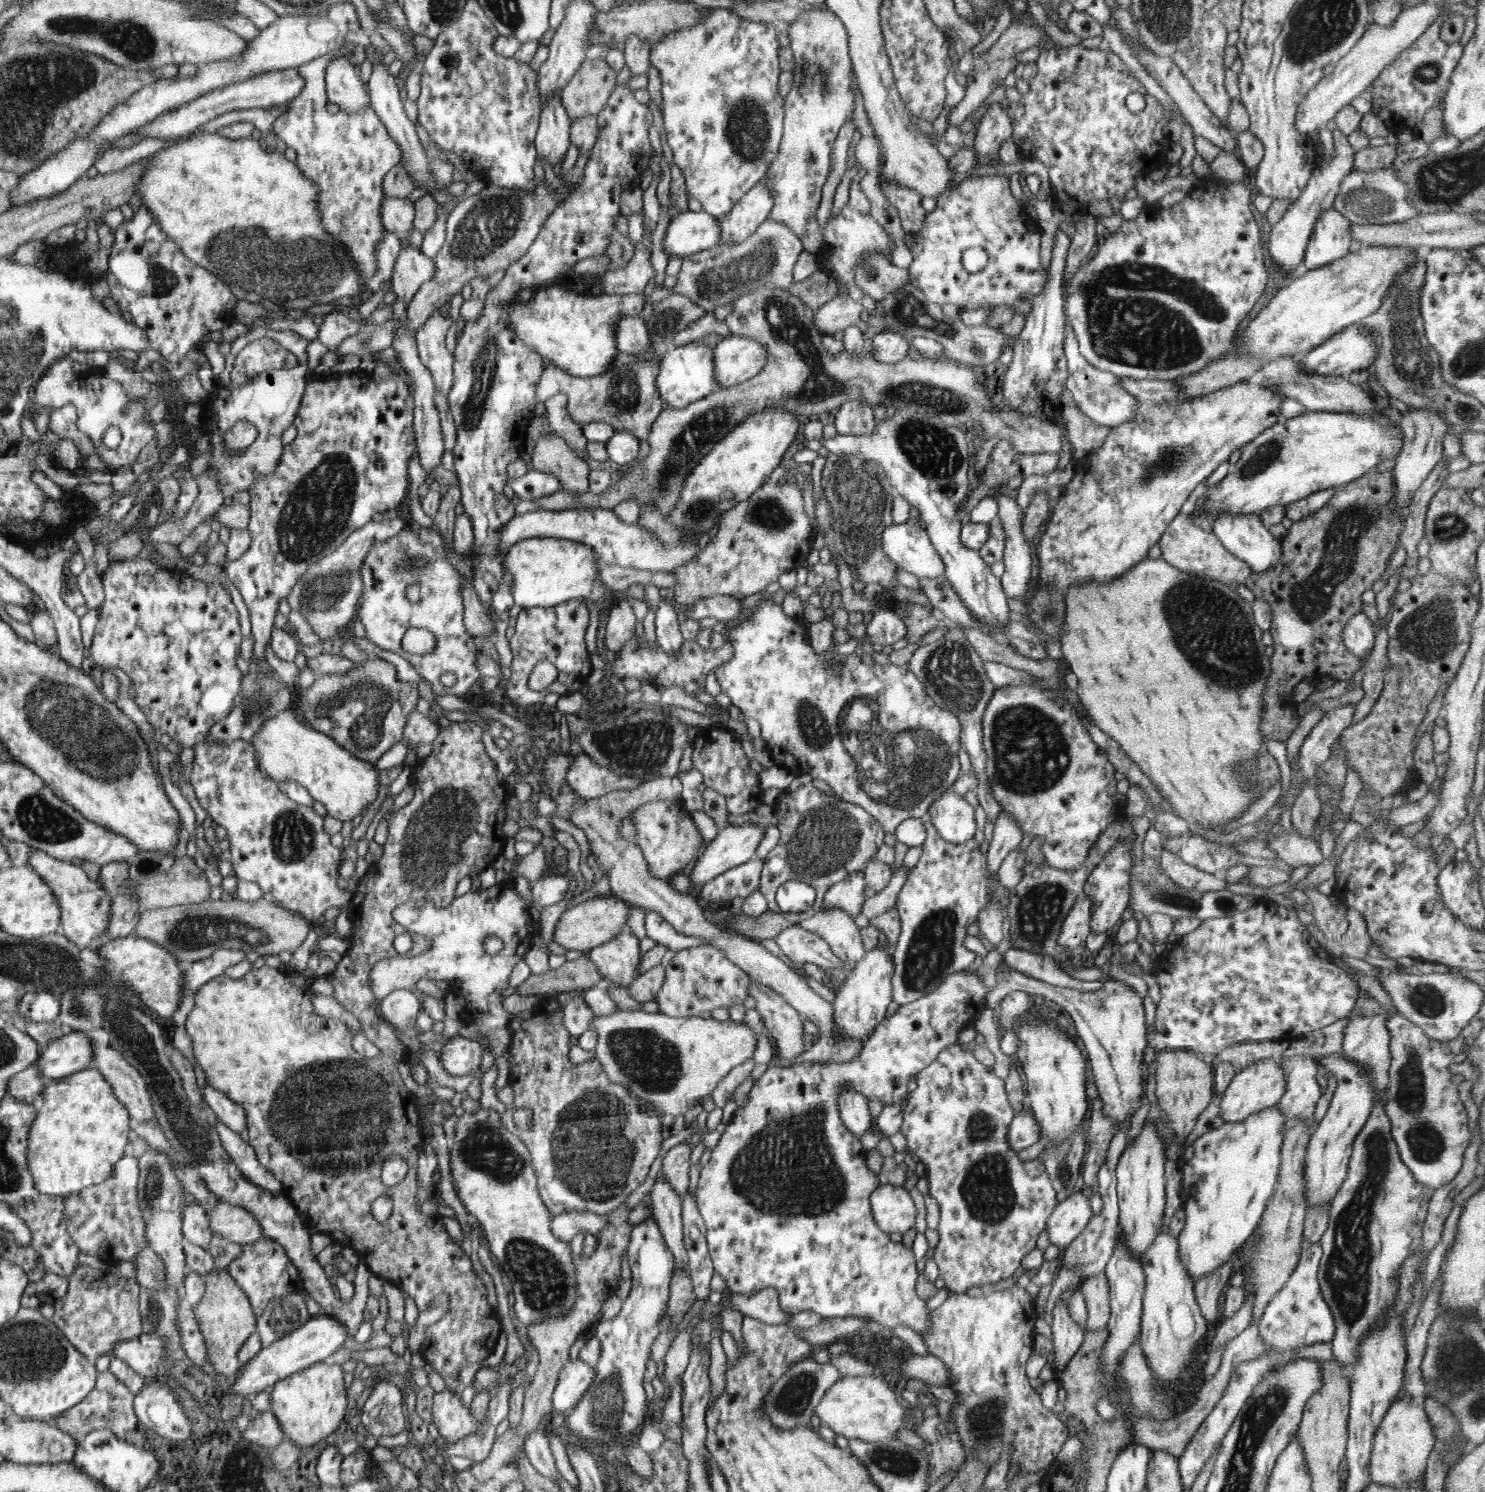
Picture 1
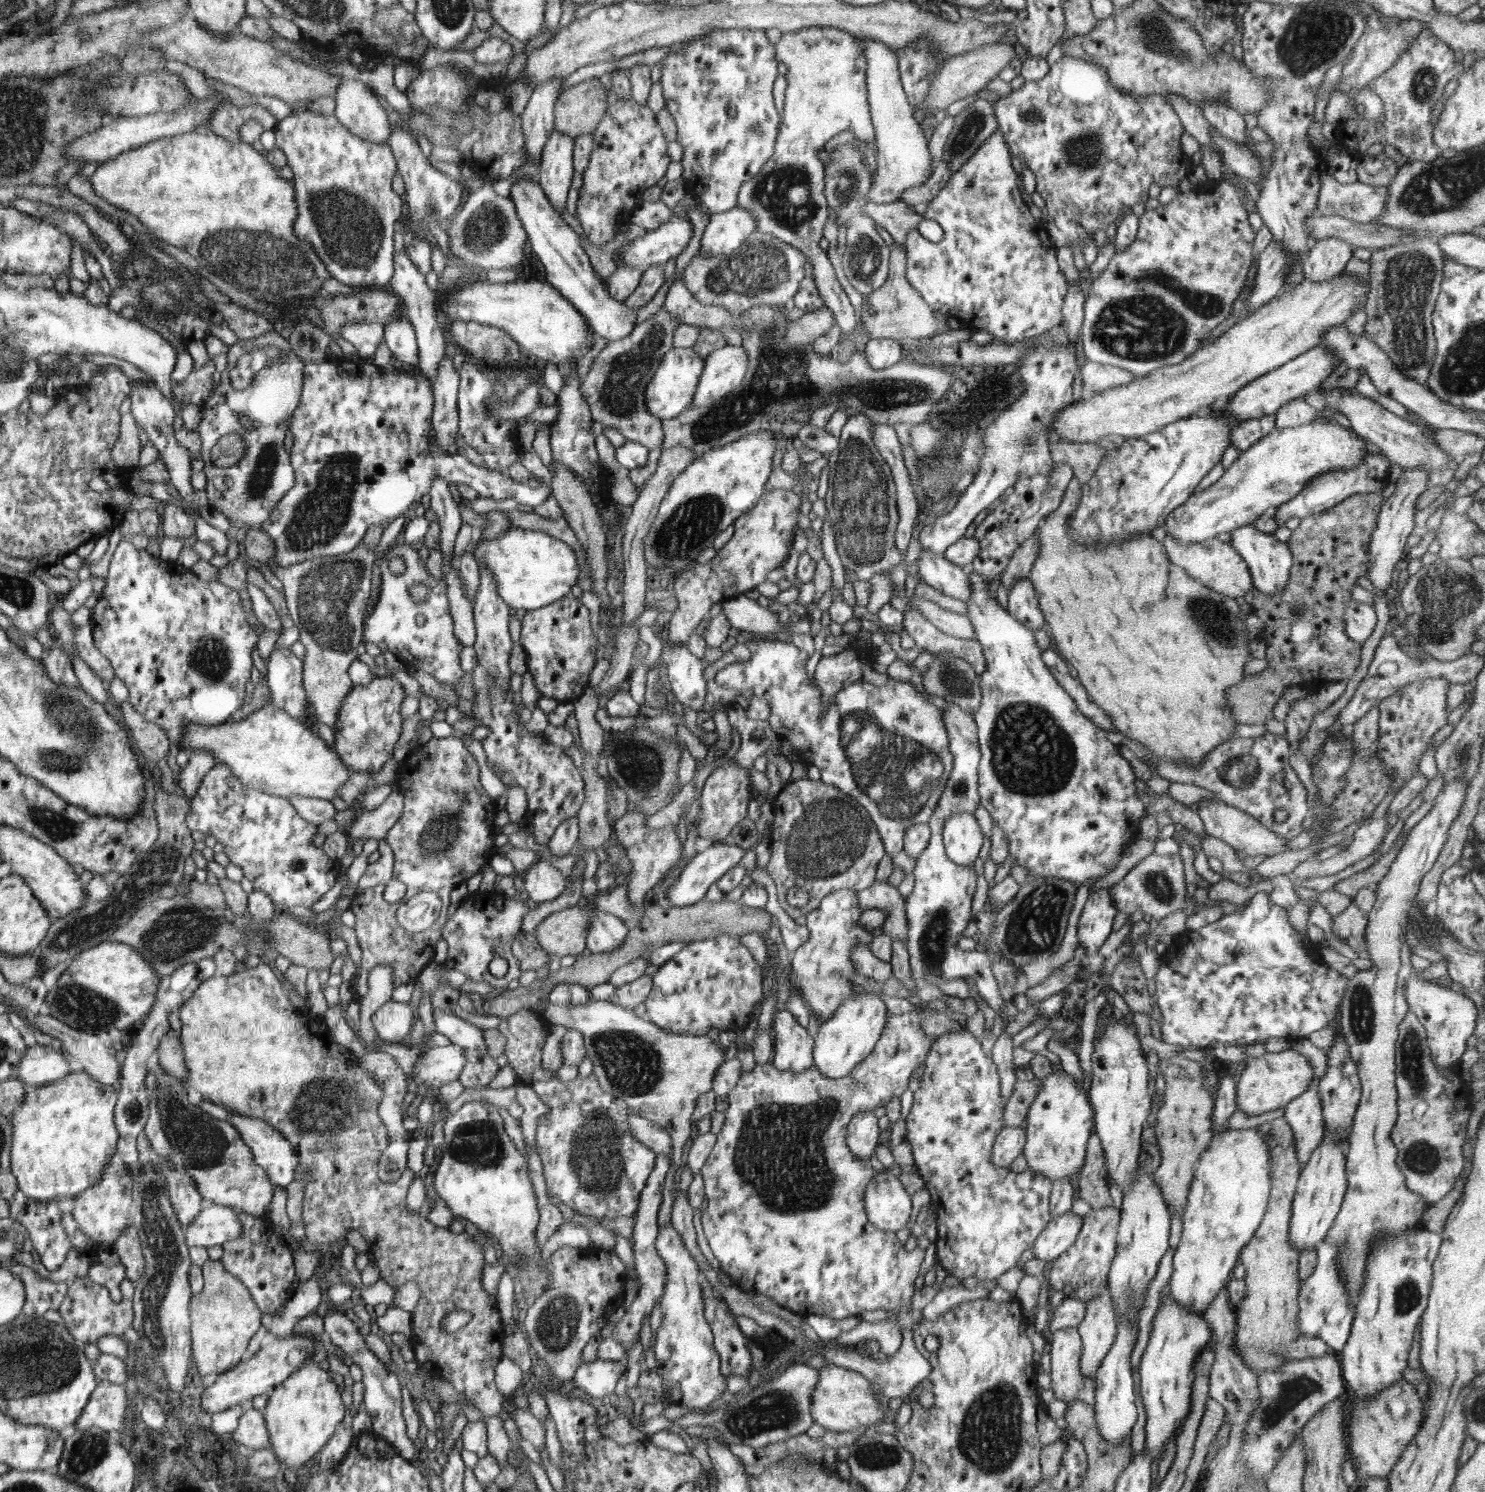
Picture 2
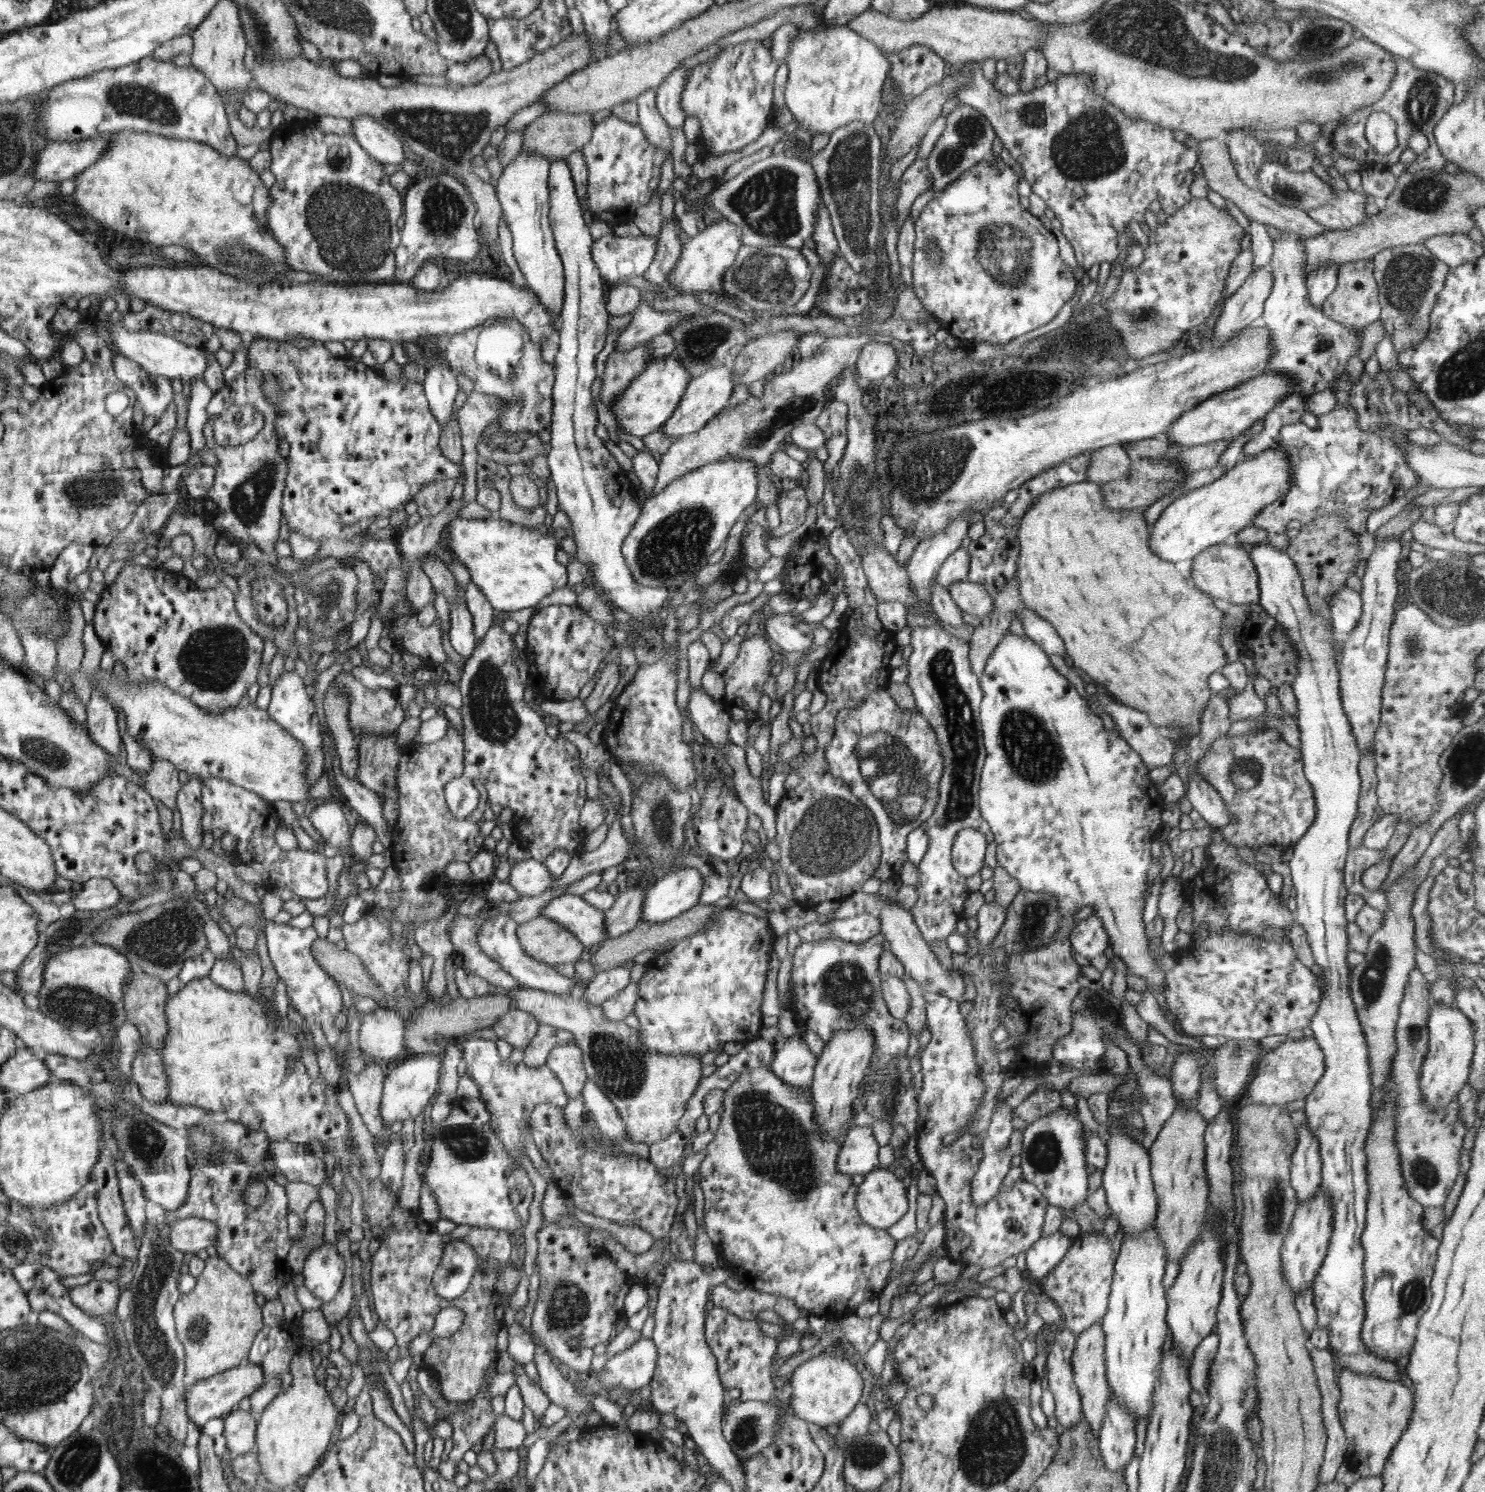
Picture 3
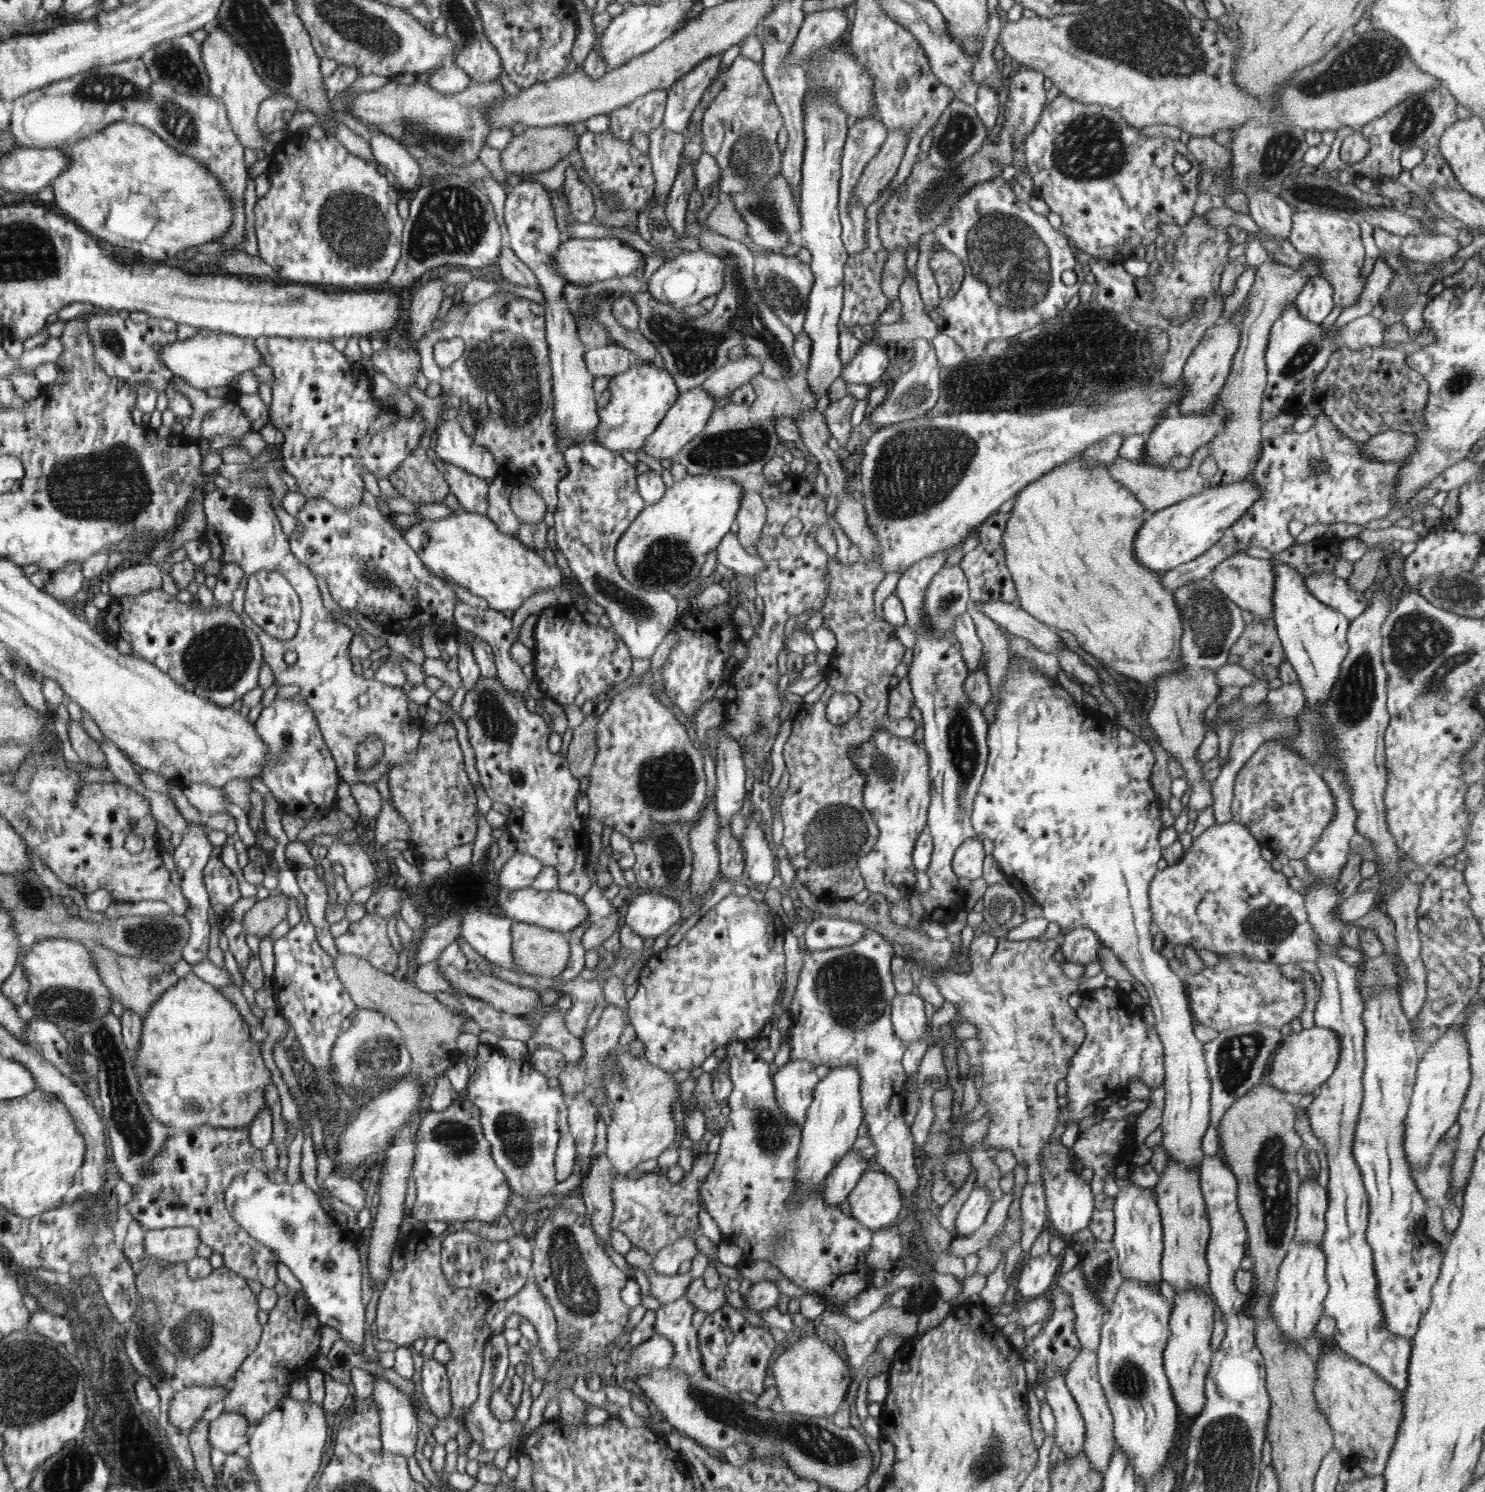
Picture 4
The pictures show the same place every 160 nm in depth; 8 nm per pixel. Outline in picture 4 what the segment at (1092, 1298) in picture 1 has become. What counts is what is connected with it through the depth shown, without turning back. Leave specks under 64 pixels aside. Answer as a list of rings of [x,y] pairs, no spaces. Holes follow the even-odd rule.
[[[1082,1347],[1080,1354],[1076,1356],[1076,1360],[1068,1365],[1065,1381],[1077,1402],[1079,1412],[1085,1423],[1083,1450],[1088,1455],[1093,1468],[1100,1471],[1103,1476],[1115,1447],[1115,1438],[1113,1436],[1113,1417],[1108,1406],[1108,1399],[1099,1381],[1096,1352]]]

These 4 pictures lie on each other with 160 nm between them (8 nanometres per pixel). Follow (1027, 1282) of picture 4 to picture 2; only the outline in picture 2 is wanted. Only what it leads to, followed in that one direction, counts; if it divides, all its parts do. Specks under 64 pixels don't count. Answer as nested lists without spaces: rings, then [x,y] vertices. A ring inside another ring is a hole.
[[[1071,1210],[1051,1219],[1033,1244],[1034,1258],[1046,1260],[1048,1264],[1055,1261],[1075,1243],[1082,1225],[1083,1217]]]

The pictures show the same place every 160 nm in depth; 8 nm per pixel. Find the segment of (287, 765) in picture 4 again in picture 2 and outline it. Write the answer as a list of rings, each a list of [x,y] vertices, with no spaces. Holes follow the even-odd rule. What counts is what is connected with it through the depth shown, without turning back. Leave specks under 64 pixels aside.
[[[274,647],[267,661],[267,683],[274,706],[305,722],[308,695],[302,676],[302,660],[289,647]]]

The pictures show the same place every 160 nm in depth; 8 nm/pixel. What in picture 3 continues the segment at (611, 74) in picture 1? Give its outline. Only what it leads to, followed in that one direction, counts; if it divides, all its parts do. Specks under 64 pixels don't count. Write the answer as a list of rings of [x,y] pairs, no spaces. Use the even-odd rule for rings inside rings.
[[[546,112],[526,127],[522,151],[545,156],[550,164],[556,159],[566,159],[574,151],[580,151],[593,138],[593,116],[591,114],[560,114]]]

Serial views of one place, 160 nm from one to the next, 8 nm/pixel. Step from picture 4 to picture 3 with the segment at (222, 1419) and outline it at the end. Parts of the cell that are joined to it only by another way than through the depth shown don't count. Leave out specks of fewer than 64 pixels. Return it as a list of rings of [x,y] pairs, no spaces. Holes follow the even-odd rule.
[[[238,1408],[229,1416],[223,1417],[223,1420],[223,1435],[226,1438],[228,1450],[234,1456],[250,1453],[256,1449],[257,1423],[250,1412]]]

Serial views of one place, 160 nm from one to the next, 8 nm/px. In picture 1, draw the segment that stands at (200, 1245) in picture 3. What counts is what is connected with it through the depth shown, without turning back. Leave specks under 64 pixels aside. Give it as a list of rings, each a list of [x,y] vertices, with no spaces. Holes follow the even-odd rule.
[[[219,1202],[209,1211],[209,1227],[220,1234],[230,1245],[241,1246],[265,1237],[264,1229],[257,1217],[238,1205]]]

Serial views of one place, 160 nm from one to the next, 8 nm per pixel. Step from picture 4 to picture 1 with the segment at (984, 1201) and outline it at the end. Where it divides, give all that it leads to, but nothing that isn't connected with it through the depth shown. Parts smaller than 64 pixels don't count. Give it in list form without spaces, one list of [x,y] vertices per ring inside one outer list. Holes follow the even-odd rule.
[[[1032,1110],[1020,1111],[1014,1115],[1008,1129],[1008,1142],[1018,1153],[1041,1139],[1041,1128]]]

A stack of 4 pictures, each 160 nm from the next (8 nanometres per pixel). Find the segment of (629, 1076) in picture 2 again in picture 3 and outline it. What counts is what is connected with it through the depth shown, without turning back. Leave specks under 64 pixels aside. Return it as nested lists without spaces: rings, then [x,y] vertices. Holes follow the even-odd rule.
[[[521,985],[520,989],[514,989],[514,991],[510,992],[510,994],[507,995],[513,998],[513,1000],[511,1000],[512,1009],[516,1008],[516,1009],[529,1012],[534,1016],[537,1016],[537,1019],[539,1021],[542,1021],[542,1024],[550,1025],[553,1026],[554,1028],[561,1028],[570,1031],[575,1036],[574,1041],[577,1045],[579,1045],[579,1047],[582,1049],[583,1052],[583,1063],[585,1066],[585,1072],[587,1078],[589,1080],[592,1080],[596,1084],[596,1086],[600,1088],[600,1090],[604,1092],[604,1094],[606,1094],[606,1096],[610,1099],[610,1102],[613,1102],[614,1106],[616,1106],[616,1108],[618,1109],[620,1116],[625,1120],[625,1127],[627,1130],[626,1141],[629,1141],[631,1143],[644,1142],[644,1144],[650,1146],[653,1145],[654,1143],[660,1143],[661,1140],[668,1138],[670,1135],[673,1134],[673,1132],[677,1131],[678,1120],[680,1120],[680,1118],[683,1117],[682,1108],[684,1108],[684,1112],[687,1111],[686,1102],[688,1102],[688,1100],[693,1098],[694,1092],[697,1091],[698,1084],[700,1084],[701,1080],[703,1079],[702,1068],[704,1065],[700,1061],[701,1055],[693,1055],[693,1054],[665,1055],[662,1053],[650,1051],[648,1048],[646,1048],[645,1044],[641,1041],[640,1029],[631,1028],[630,1026],[626,1025],[626,1023],[624,1023],[623,1020],[619,1020],[619,1021],[610,1020],[604,1014],[601,1005],[596,1005],[594,1003],[589,1003],[588,1001],[584,1001],[581,996],[581,991],[577,989],[572,991],[570,995],[564,995],[564,994],[554,995],[546,991],[532,989]]]

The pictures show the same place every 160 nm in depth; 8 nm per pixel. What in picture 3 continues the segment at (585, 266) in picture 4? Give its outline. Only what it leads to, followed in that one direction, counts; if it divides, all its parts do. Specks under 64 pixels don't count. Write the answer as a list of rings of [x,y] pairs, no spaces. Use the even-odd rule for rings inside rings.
[[[609,233],[594,241],[593,260],[607,281],[622,283],[633,276],[641,277],[656,258],[657,239],[644,234],[620,237]]]

